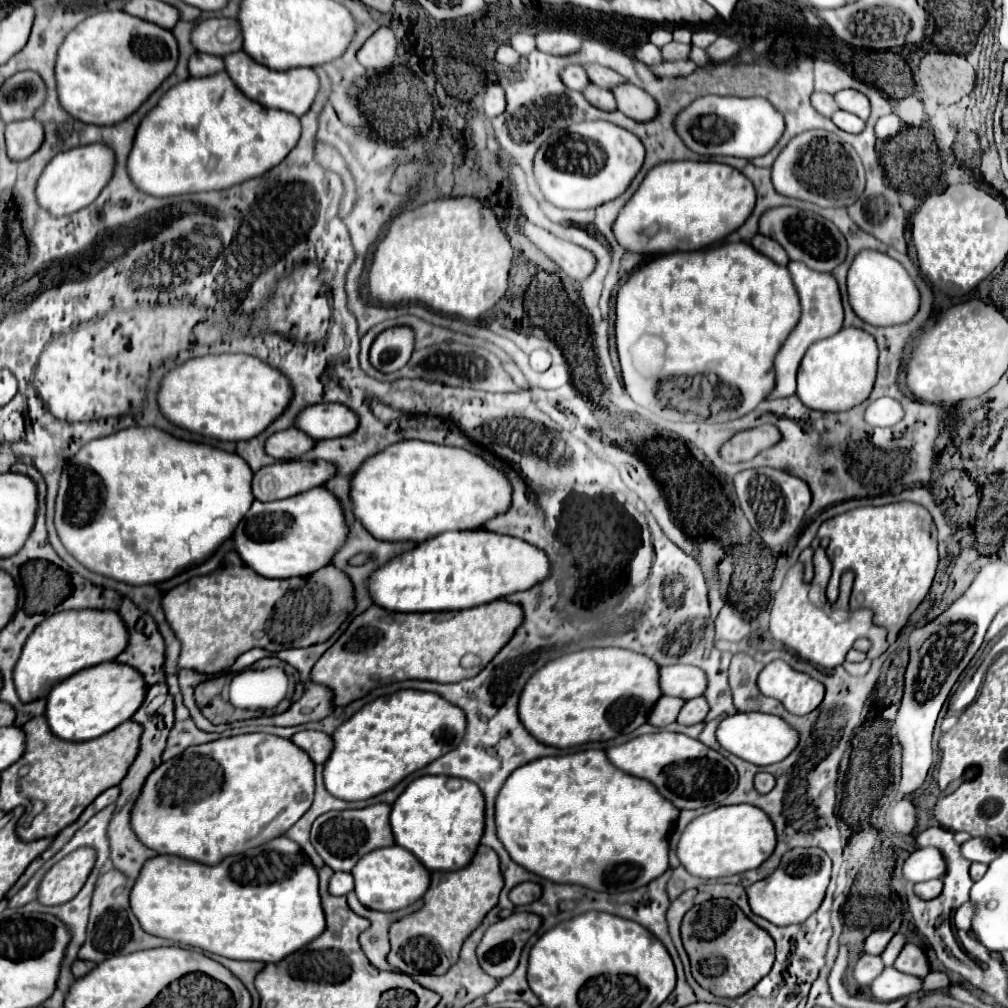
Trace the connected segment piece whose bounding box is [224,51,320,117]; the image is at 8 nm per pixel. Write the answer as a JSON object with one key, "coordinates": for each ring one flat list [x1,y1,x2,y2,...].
{"coordinates":[[238,51,238,53,224,57,224,63,226,63,228,75,232,77,232,81,238,85,238,89,246,97,262,103,268,109,288,111,288,113,294,113,296,117,302,117,312,107,316,93,320,89,320,79,314,73,314,69,300,69,298,67,298,69,288,69,288,71,272,71,272,69,256,63,244,51]]}

